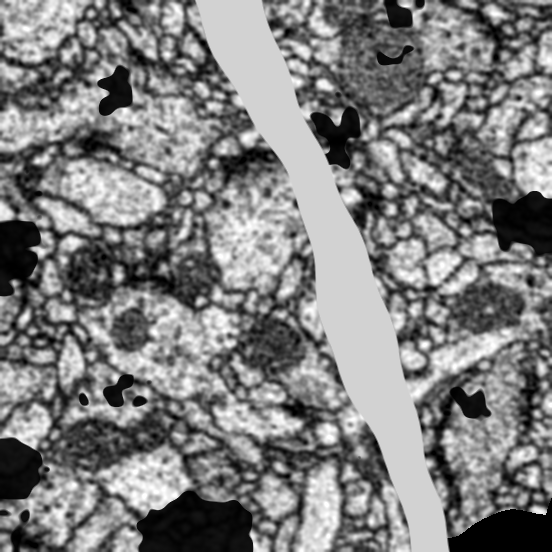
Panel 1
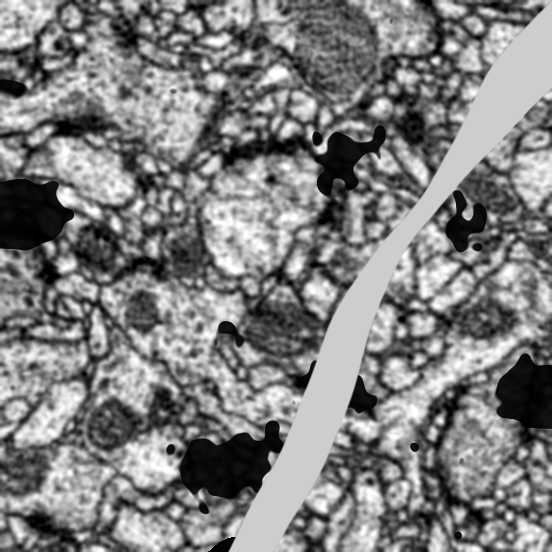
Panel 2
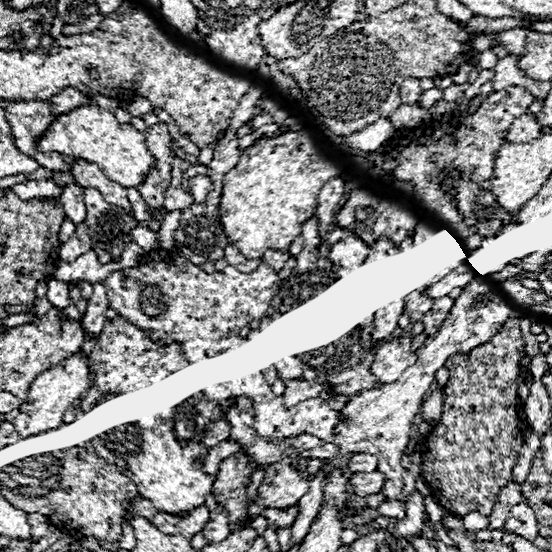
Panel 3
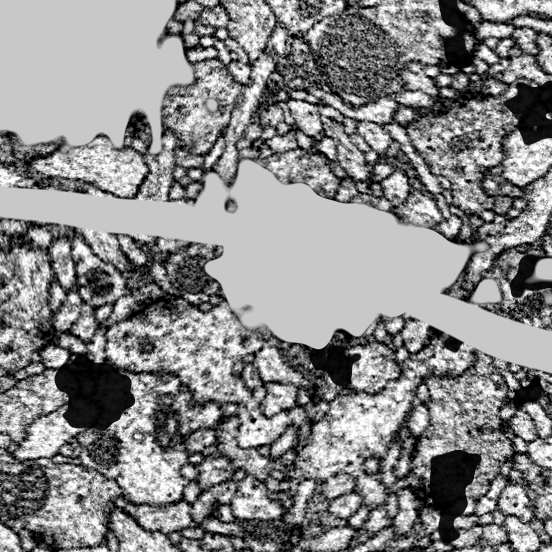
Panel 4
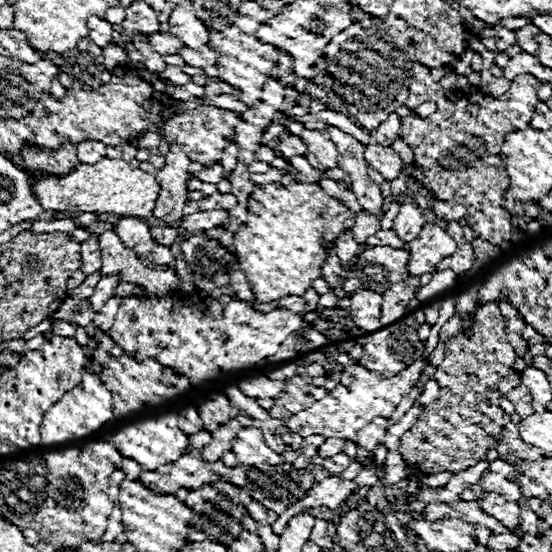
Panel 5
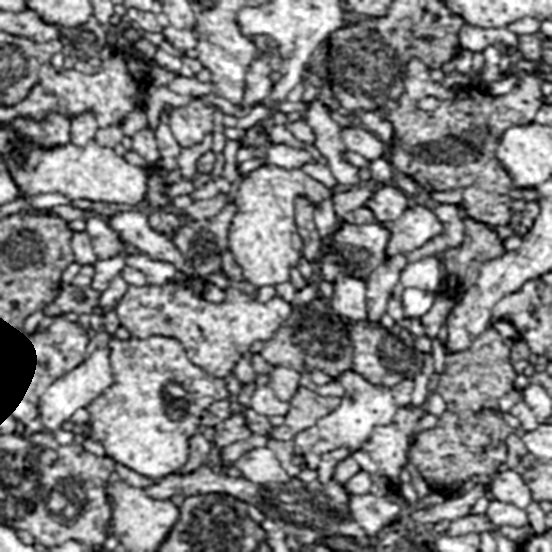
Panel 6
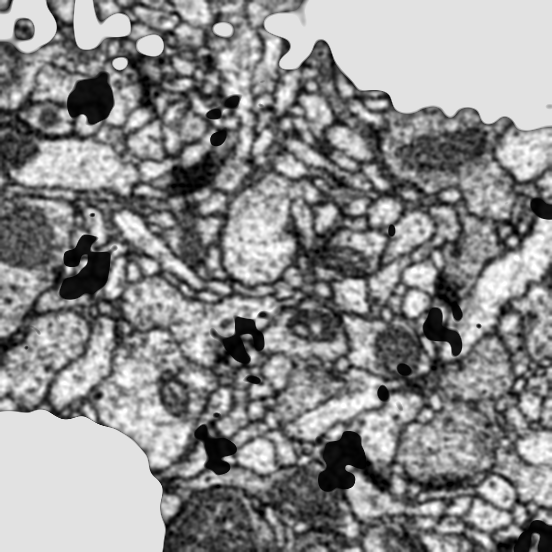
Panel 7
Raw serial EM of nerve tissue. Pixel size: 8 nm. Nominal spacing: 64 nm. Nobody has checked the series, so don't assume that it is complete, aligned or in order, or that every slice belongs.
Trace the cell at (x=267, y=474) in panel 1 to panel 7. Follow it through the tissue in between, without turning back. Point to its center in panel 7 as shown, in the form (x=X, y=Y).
(x=258, y=455)

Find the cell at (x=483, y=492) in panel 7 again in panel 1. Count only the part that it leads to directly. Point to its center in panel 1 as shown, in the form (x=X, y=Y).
(x=529, y=477)

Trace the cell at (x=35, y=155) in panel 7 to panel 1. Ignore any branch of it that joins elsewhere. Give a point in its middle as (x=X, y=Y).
(x=114, y=196)

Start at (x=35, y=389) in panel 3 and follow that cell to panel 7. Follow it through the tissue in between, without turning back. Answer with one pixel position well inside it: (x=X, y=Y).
(x=76, y=383)

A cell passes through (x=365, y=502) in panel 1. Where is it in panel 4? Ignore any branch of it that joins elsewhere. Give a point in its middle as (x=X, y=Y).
(x=344, y=507)

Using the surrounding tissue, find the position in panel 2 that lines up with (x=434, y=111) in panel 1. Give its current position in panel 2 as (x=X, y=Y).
(x=394, y=100)

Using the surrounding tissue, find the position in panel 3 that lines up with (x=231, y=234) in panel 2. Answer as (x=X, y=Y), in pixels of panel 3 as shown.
(x=251, y=209)

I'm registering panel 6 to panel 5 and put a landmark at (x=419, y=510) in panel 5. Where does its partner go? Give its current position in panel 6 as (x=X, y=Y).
(x=442, y=527)

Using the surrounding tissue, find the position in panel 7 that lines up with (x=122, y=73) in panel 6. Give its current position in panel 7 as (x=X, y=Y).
(x=128, y=75)

